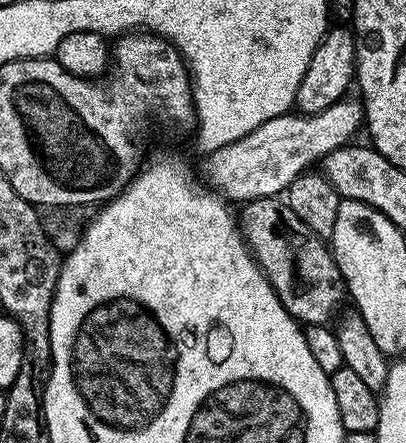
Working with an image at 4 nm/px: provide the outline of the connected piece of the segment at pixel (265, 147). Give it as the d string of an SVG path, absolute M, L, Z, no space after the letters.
M345 98L318 114L292 115L270 118L270 122L262 122L258 130L250 130L246 138L238 138L238 142L230 142L230 146L207 153L203 157L203 179L232 202L279 197L287 193L294 178L319 165L330 150L338 150L357 139L356 131L359 128L361 131L364 124L364 105L359 99Z

